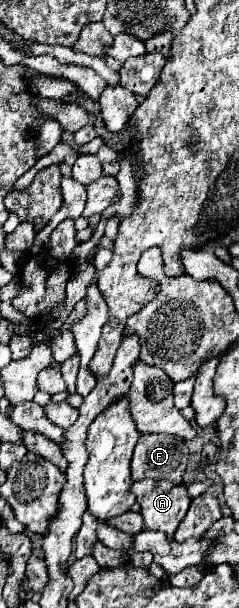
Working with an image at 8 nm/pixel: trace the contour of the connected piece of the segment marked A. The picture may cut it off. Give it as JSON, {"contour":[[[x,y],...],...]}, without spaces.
{"contour":[[[168,480],[134,482],[132,494],[136,494],[136,502],[140,504],[146,530],[162,530],[168,538],[174,536],[192,502],[184,484]]]}

